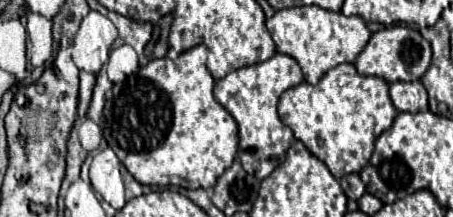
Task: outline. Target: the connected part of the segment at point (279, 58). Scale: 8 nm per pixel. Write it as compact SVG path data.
M276 53L272 59L264 63L256 63L228 73L214 85L214 97L236 119L240 129L240 145L238 145L240 163L244 165L244 171L252 173L256 179L268 177L280 165L288 147L294 141L294 133L280 121L276 105L286 89L296 87L302 81L304 77L300 65L292 57Z

